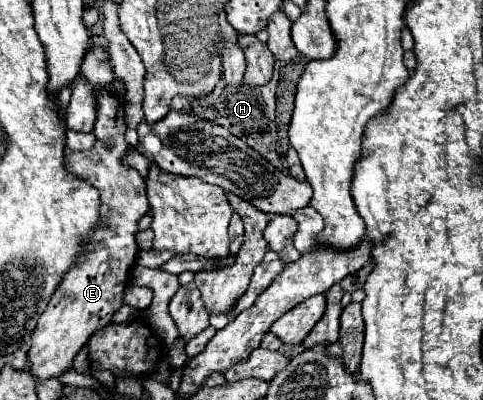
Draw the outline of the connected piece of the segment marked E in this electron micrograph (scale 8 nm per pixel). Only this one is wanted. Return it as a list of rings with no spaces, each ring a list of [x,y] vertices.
[[[107,93],[99,95],[99,117],[95,123],[95,145],[89,151],[67,153],[65,169],[77,177],[85,177],[89,185],[93,185],[101,193],[101,221],[93,233],[89,253],[83,255],[63,277],[57,287],[51,303],[43,311],[37,321],[35,331],[31,333],[31,345],[27,353],[29,373],[37,383],[47,379],[61,377],[67,369],[71,369],[75,355],[83,349],[89,337],[111,323],[113,313],[123,305],[123,289],[127,287],[129,269],[137,257],[137,223],[147,213],[149,201],[145,195],[145,181],[141,175],[125,167],[121,157],[127,151],[125,141],[125,121],[123,121],[123,103],[117,99],[109,99]]]

